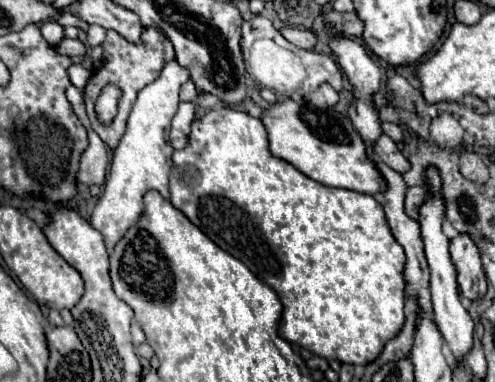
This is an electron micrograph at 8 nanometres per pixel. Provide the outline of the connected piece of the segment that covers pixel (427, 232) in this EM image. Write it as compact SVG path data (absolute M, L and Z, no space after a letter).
M428 168L428 182L430 182L430 196L420 210L420 228L424 238L426 260L430 266L430 294L432 294L432 310L434 310L434 324L438 326L446 346L452 352L454 364L458 366L462 358L470 352L474 342L474 322L470 314L464 310L460 302L460 294L456 292L456 268L452 268L452 260L448 260L448 238L442 234L442 216L444 216L444 200L436 194L440 190L440 178L436 168Z

